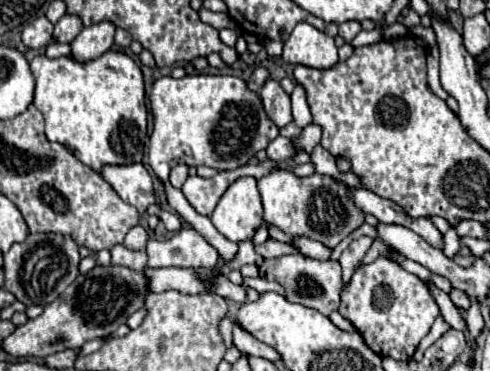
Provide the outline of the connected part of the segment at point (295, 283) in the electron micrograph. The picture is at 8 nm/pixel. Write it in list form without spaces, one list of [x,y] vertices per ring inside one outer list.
[[[302,254],[272,258],[272,260],[264,260],[264,264],[260,266],[260,276],[266,278],[266,280],[280,282],[286,288],[290,302],[302,304],[306,308],[314,308],[324,316],[334,312],[340,304],[340,290],[342,290],[344,282],[342,282],[340,264],[334,262],[334,260],[320,262],[320,260],[314,260],[314,258],[306,258]]]

